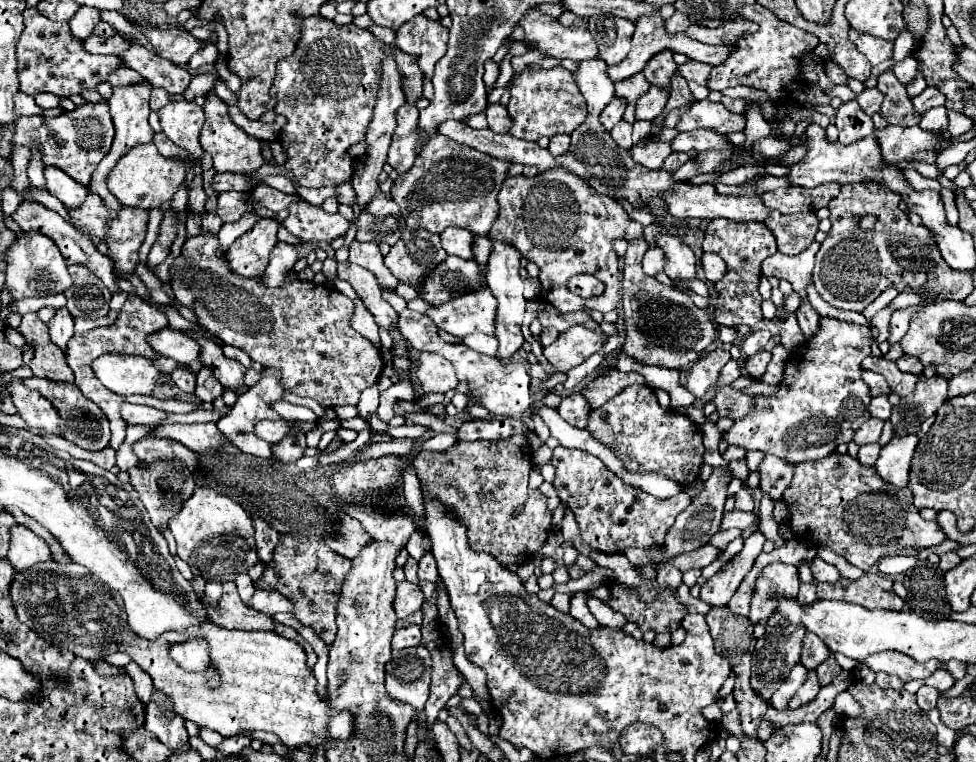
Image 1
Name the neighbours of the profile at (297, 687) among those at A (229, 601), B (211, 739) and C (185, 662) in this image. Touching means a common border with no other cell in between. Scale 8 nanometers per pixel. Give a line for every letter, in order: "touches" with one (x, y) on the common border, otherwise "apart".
A: touches (240, 629)
B: touches (213, 730)
C: touches (197, 672)

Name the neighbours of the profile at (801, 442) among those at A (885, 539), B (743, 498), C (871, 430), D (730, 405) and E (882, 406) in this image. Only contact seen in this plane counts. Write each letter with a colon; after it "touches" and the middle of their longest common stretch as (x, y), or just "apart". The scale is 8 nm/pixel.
A: touches (817, 459)
B: apart
C: touches (860, 427)
D: touches (749, 413)
E: touches (868, 407)

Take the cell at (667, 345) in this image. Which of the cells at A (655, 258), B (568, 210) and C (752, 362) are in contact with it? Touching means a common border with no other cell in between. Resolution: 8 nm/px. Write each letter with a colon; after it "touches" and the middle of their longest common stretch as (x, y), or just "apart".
A: touches (641, 265)
B: touches (620, 289)
C: apart

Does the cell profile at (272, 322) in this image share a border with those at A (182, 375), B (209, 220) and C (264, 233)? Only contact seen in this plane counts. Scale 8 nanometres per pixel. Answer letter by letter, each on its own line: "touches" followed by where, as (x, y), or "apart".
A: apart
B: touches (209, 231)
C: touches (236, 272)

